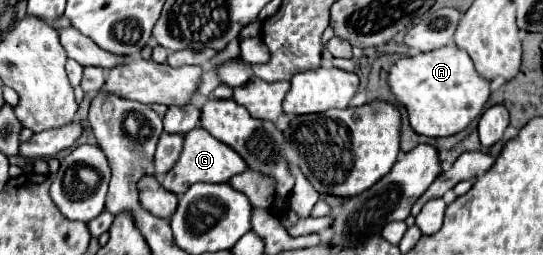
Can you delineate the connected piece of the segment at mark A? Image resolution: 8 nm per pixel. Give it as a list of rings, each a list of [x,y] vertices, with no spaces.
[[[447,45],[437,51],[419,53],[415,57],[401,57],[391,65],[387,83],[391,93],[395,95],[395,101],[405,107],[411,129],[417,135],[425,137],[449,137],[463,131],[481,113],[485,101],[489,99],[489,87],[491,87],[487,79],[481,79],[481,75],[477,75],[467,51],[461,51],[457,45]]]

